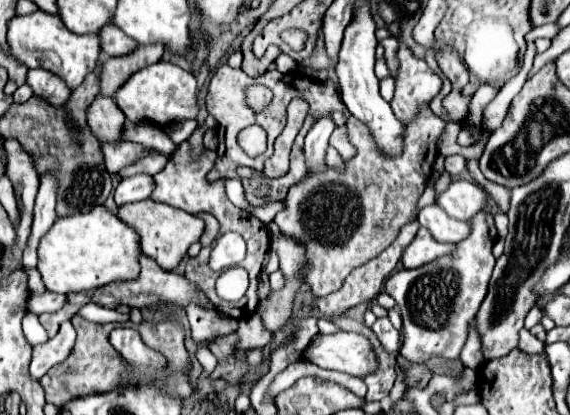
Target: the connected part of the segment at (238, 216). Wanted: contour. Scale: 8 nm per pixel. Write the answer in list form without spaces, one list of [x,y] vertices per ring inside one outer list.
[[[189,141],[181,143],[181,147],[177,149],[177,153],[173,153],[173,155],[169,157],[165,169],[155,175],[157,187],[155,187],[153,195],[151,195],[151,199],[163,201],[163,203],[173,205],[173,207],[179,207],[179,209],[183,209],[183,211],[187,211],[187,213],[193,213],[193,215],[195,215],[195,213],[211,213],[211,215],[219,221],[219,225],[221,225],[221,227],[219,227],[219,233],[221,233],[221,231],[235,231],[235,233],[239,233],[239,235],[247,241],[247,255],[245,255],[245,259],[243,259],[243,269],[247,269],[249,279],[251,279],[251,285],[249,285],[249,289],[247,289],[247,293],[245,293],[245,297],[243,297],[241,301],[237,301],[237,303],[227,303],[227,301],[223,301],[223,299],[217,297],[217,293],[215,293],[215,281],[217,281],[219,273],[211,271],[209,265],[207,265],[207,259],[209,259],[212,251],[211,245],[202,248],[201,253],[195,257],[195,263],[197,263],[197,265],[187,265],[185,277],[187,277],[189,281],[197,283],[199,289],[203,289],[203,291],[207,293],[209,301],[215,305],[215,309],[217,309],[219,313],[223,313],[223,315],[227,315],[227,317],[249,317],[249,315],[253,315],[253,311],[255,311],[257,305],[259,305],[259,299],[257,299],[257,281],[259,281],[263,257],[265,257],[265,253],[269,251],[269,233],[267,233],[267,225],[265,225],[265,223],[261,223],[261,221],[259,221],[257,217],[253,217],[249,211],[235,207],[235,205],[227,199],[227,195],[225,195],[225,179],[220,179],[215,181],[215,183],[207,183],[205,175],[211,171],[213,163],[215,163],[215,153],[213,153],[213,151],[203,149],[203,155],[199,155],[199,159],[193,159],[193,157],[191,157],[191,143],[189,143]]]

